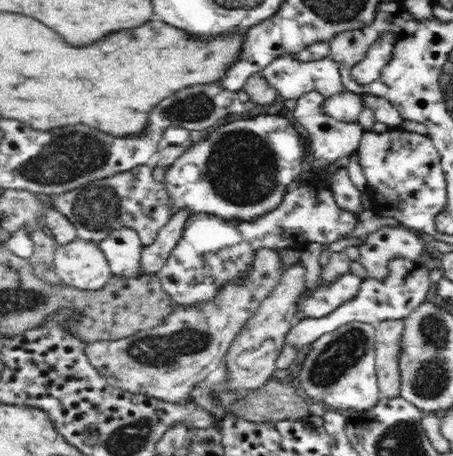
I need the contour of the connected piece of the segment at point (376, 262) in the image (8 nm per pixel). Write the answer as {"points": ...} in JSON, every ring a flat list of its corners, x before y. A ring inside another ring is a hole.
{"points":[[383,227,371,233,359,250,358,262,367,270,367,277,377,280,384,280,388,275,388,264,393,257,417,261,425,251,437,255,429,243,403,227]]}

